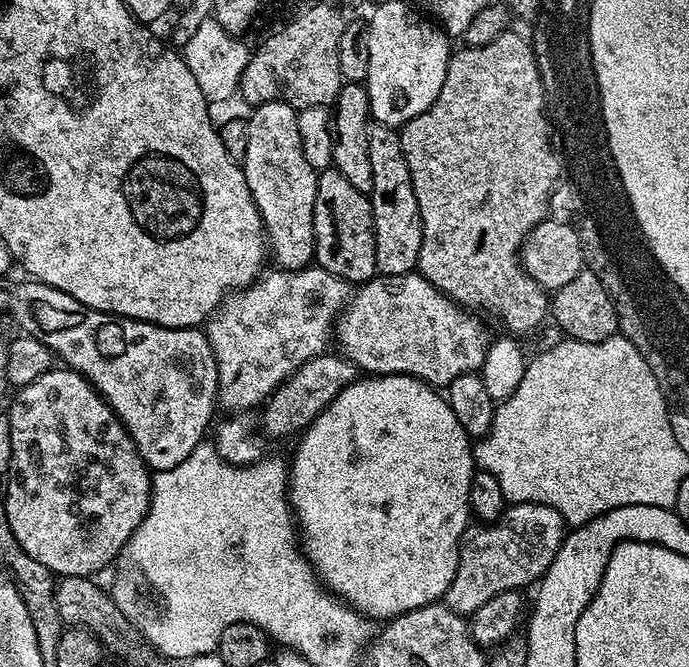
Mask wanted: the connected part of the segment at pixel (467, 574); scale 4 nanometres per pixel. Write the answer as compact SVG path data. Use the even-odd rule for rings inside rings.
M513 504L505 507L497 520L473 523L464 529L464 536L460 539L460 557L454 582L450 582L443 603L458 615L468 618L478 610L478 606L486 606L486 602L490 602L490 598L498 594L527 589L527 584L535 585L544 579L546 570L554 562L565 535L566 525L562 516L553 508L541 504Z

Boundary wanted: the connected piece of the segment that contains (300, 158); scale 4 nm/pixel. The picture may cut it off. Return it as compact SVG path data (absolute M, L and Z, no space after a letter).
M270 101L251 109L248 117L250 139L246 145L246 158L242 162L246 186L250 186L250 194L256 203L260 221L264 223L266 248L276 259L275 267L280 270L307 268L313 263L316 254L314 238L314 198L316 197L317 169L306 162L306 154L302 154L302 138L298 134L297 110L282 101Z

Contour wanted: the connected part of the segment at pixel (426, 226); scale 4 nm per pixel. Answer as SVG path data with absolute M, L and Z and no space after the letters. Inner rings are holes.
M507 30L486 45L460 46L457 52L455 49L448 57L446 82L442 82L442 90L438 90L438 98L434 98L434 102L425 112L410 118L399 129L402 154L406 158L406 166L410 166L410 178L414 182L414 198L418 198L418 210L422 218L422 246L418 265L420 275L426 277L439 292L447 294L461 308L479 310L481 313L489 312L494 319L500 320L505 333L516 338L522 337L523 332L534 331L543 322L544 316L546 320L550 312L549 293L541 288L538 282L534 282L534 278L525 274L522 263L524 239L549 215L548 199L551 198L552 187L560 176L560 164L562 168L562 160L558 152L556 157L555 150L548 145L548 122L550 126L549 117L546 115L543 82L533 45L528 38L519 37L514 31Z

